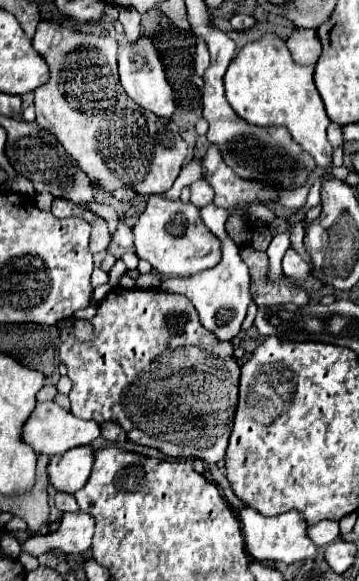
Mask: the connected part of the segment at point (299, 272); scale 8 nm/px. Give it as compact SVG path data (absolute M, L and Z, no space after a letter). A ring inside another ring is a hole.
M289 247L283 257L283 273L289 279L303 281L305 277L309 277L309 263L303 257L299 257L299 253L293 247Z

